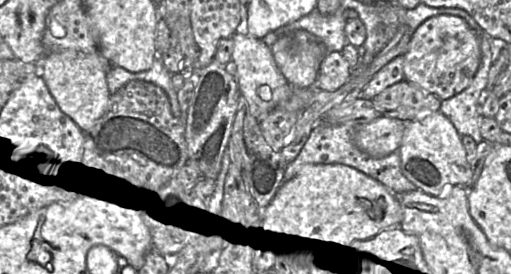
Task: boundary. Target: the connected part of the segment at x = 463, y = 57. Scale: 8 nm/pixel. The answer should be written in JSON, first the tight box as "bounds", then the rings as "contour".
{"bounds":[404,16,481,100],"contour":[[[432,16],[414,31],[404,57],[404,80],[445,100],[462,92],[472,82],[481,62],[479,38],[461,17]]]}

